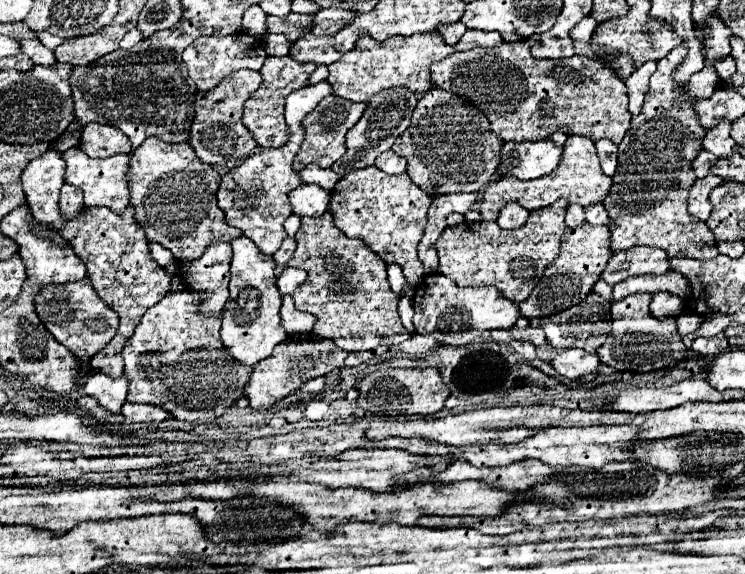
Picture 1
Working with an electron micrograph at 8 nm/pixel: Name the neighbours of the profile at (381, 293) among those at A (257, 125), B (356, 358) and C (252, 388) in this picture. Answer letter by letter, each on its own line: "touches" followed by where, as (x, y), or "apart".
A: apart
B: touches (360, 351)
C: touches (330, 340)

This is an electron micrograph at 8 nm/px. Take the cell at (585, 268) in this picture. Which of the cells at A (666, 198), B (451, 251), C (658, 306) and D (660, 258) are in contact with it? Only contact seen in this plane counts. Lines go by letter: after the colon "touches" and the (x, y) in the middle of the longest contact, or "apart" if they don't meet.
A: touches (610, 240)
B: touches (546, 267)
C: apart
D: touches (606, 265)

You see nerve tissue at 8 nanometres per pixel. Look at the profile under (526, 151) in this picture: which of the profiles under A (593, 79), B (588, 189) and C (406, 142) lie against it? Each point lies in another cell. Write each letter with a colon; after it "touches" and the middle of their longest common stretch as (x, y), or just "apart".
A: touches (527, 139)
B: touches (536, 177)
C: touches (500, 157)

